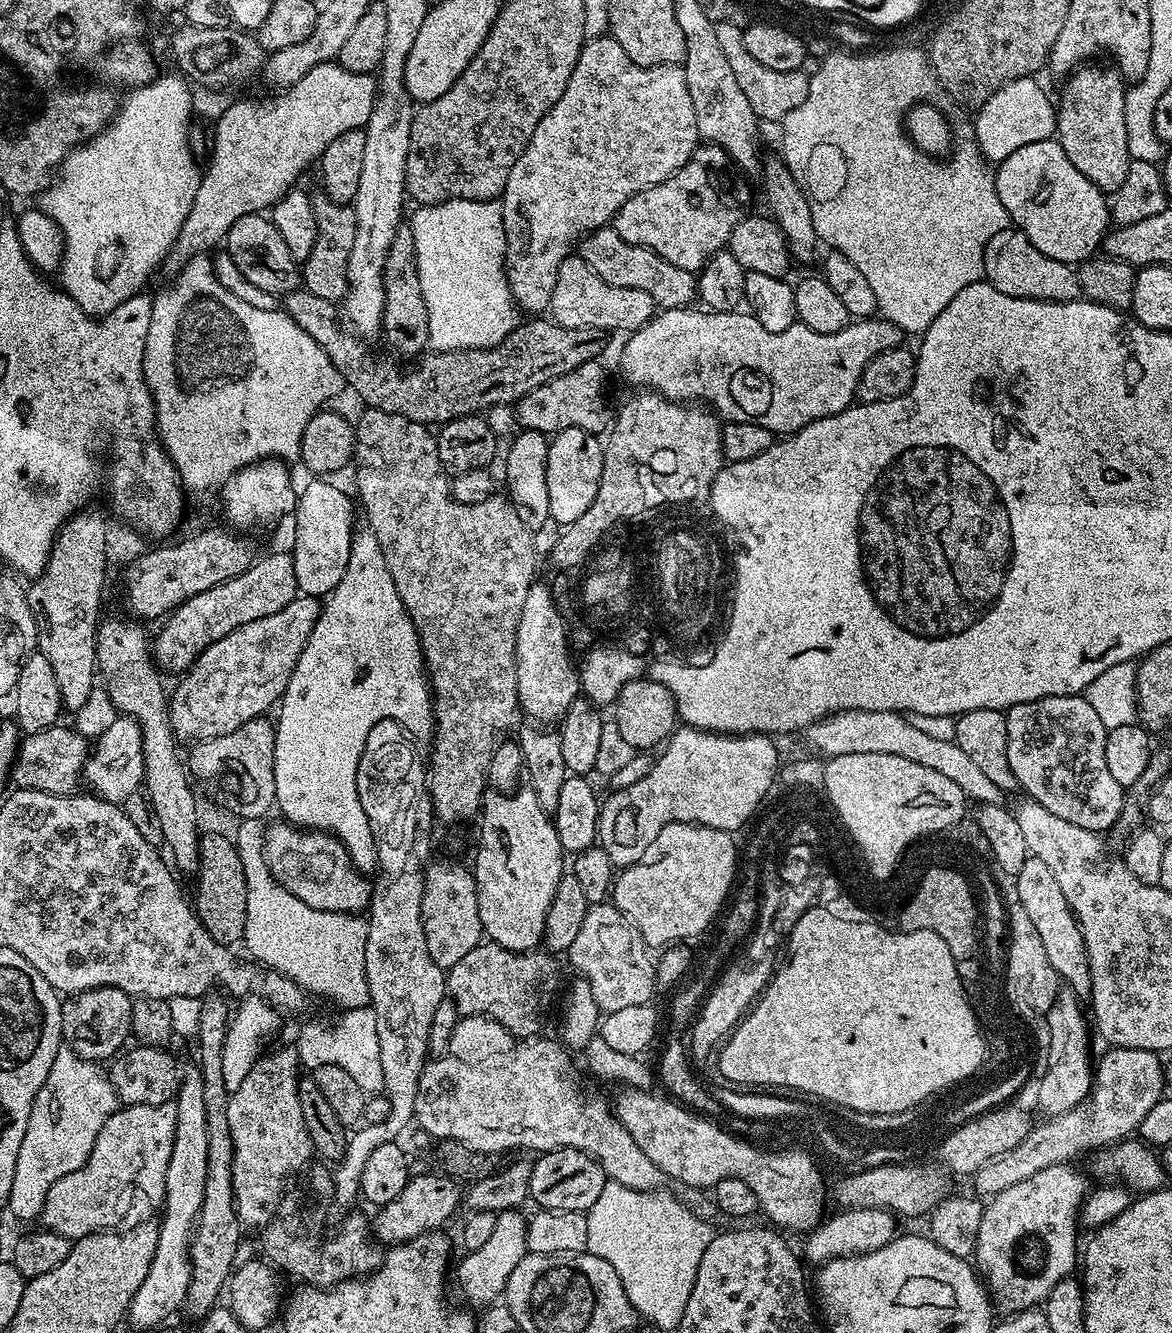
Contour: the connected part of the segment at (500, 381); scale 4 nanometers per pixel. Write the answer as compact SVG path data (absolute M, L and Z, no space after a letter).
M295 290L283 297L282 308L292 321L302 326L306 334L310 334L310 338L314 338L314 342L318 342L318 346L322 346L326 358L330 358L332 365L338 368L345 385L349 389L353 388L365 400L363 403L367 407L386 410L386 414L402 414L402 418L410 418L410 422L429 426L447 424L449 420L459 416L470 416L501 406L515 405L516 401L522 399L530 390L582 366L582 362L597 359L606 340L605 333L597 328L564 328L548 318L532 318L529 319L532 320L529 324L517 323L515 330L497 348L461 348L458 352L433 351L432 356L424 354L419 357L420 365L417 368L408 368L403 372L394 361L375 360L368 353L368 348L364 345L367 343L355 332L342 326L341 313L333 301L318 298L303 290Z

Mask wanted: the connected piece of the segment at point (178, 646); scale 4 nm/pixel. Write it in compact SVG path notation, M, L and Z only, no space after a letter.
M291 551L272 552L269 556L263 556L245 572L238 574L238 578L218 582L218 586L210 586L210 590L194 594L194 598L172 609L167 619L159 625L160 633L154 636L154 660L161 669L169 668L176 674L185 673L212 643L226 637L226 634L238 629L238 626L277 613L297 597Z

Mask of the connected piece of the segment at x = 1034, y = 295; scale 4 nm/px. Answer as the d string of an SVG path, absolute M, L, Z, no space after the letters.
M1015 226L998 230L998 234L986 242L984 280L994 286L994 290L1010 294L1010 298L1066 302L1081 295L1076 268L1066 262L1058 262L1058 258L1046 258L1046 254L1042 254L1042 250L1038 250L1038 246L1034 246L1034 242L1030 242L1030 238Z

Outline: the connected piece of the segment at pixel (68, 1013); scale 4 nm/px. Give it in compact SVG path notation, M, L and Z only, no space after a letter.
M91 988L69 995L60 1005L63 1043L87 1060L111 1061L129 1043L133 1001L117 988Z

